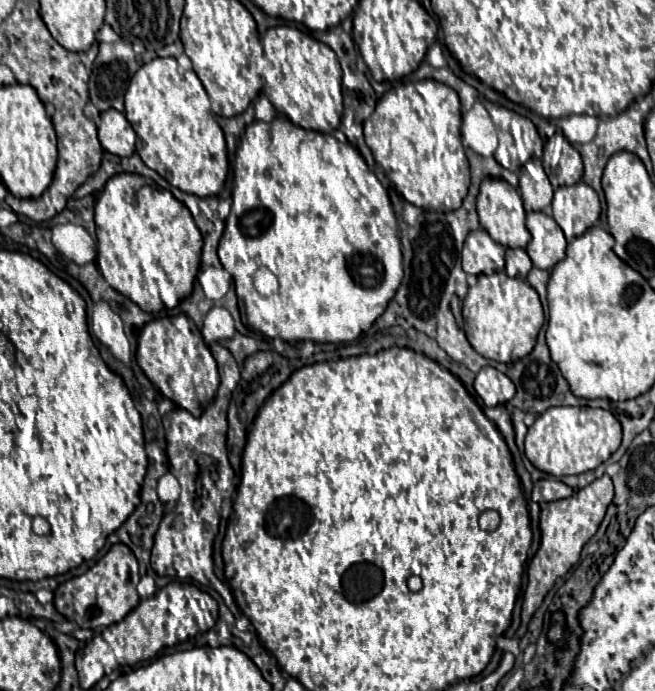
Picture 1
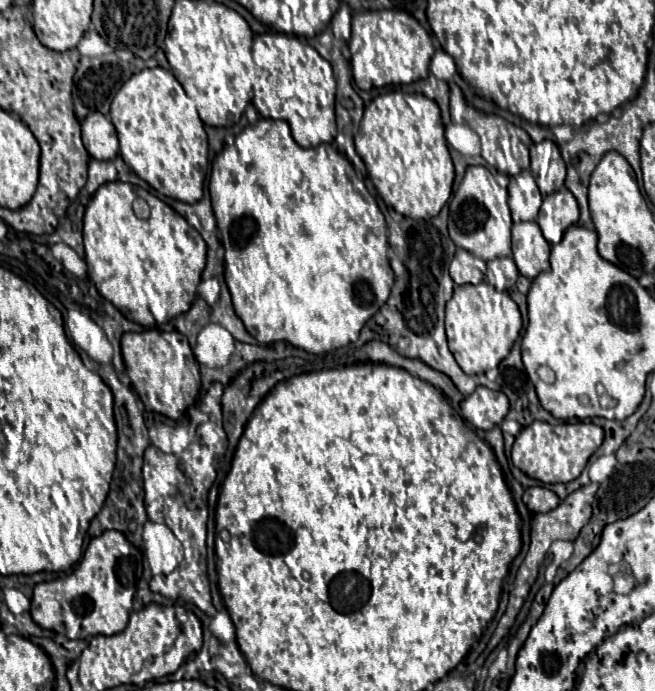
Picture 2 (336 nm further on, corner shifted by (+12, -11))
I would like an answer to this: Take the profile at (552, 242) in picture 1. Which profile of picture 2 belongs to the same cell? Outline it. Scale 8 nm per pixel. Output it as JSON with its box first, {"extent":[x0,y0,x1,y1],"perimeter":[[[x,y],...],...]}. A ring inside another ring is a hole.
{"extent":[512,222,550,280],"perimeter":[[[536,222],[512,226],[512,256],[520,274],[530,280],[550,268],[550,244],[544,240]]]}

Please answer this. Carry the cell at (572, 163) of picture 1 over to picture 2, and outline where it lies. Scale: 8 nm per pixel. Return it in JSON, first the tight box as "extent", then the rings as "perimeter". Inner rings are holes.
{"extent":[530,140,566,196],"perimeter":[[[551,140],[532,144],[530,152],[530,170],[536,178],[536,184],[542,196],[548,196],[564,186],[566,179],[566,164],[560,156],[560,150]]]}

